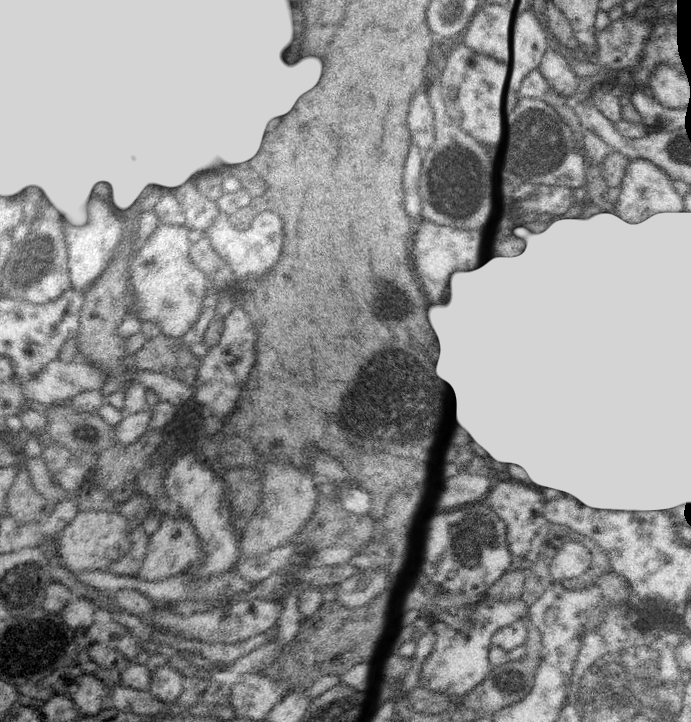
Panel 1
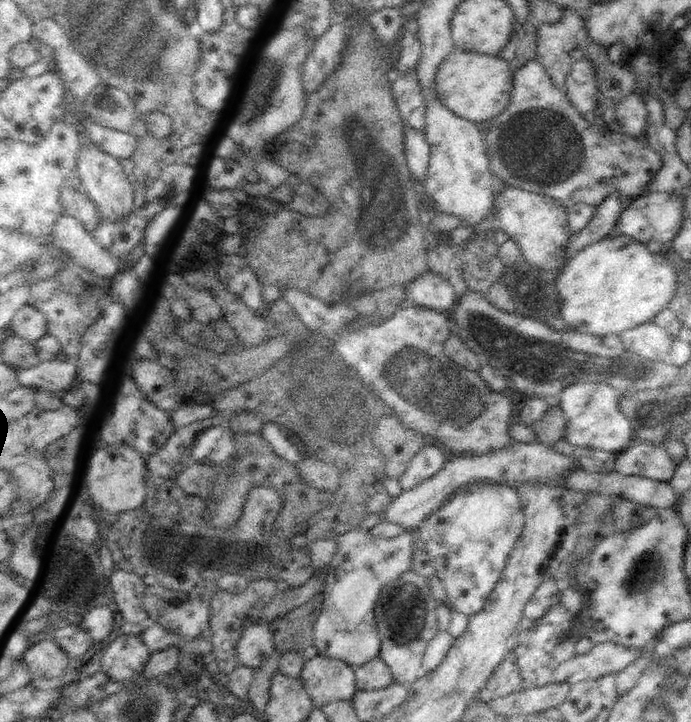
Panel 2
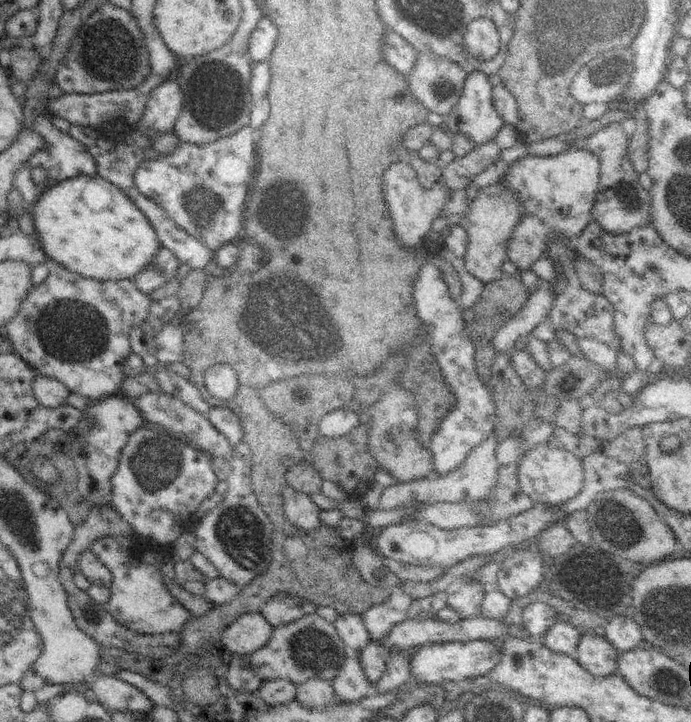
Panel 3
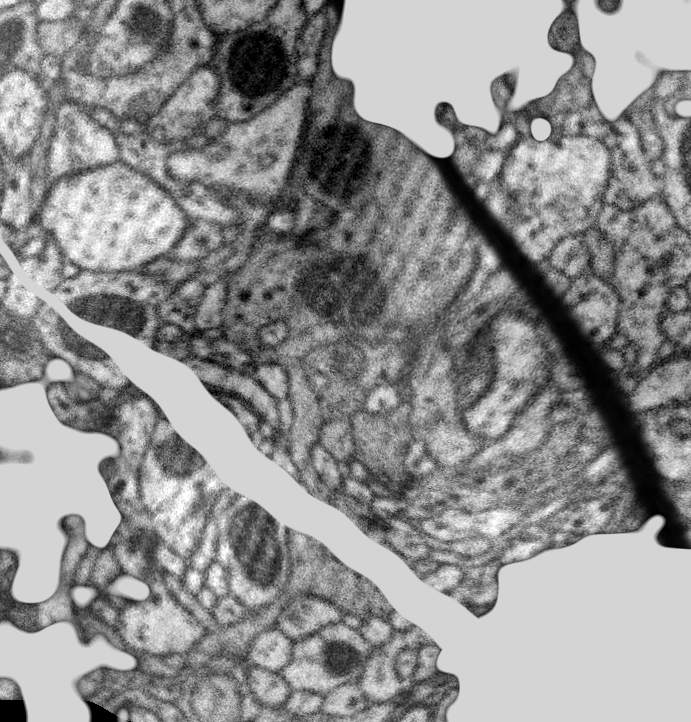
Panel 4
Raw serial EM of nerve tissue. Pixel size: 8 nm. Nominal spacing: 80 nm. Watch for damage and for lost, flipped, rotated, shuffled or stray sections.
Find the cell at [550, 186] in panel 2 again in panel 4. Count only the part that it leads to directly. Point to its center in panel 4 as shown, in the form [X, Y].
[142, 94]

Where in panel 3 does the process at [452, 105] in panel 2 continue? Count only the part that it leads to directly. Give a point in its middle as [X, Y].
[196, 17]

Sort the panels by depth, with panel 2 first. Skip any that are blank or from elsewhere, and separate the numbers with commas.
2, 4, 3, 1

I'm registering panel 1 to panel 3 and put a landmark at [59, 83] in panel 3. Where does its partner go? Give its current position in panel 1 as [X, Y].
[576, 176]

